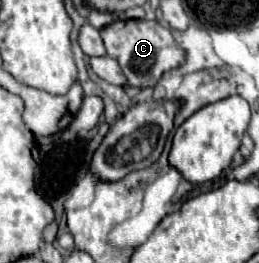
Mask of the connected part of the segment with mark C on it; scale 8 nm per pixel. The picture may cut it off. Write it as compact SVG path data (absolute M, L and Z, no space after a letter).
M115 20L101 30L101 36L107 54L119 62L129 86L153 88L165 72L185 64L185 50L177 46L171 30L159 20Z

